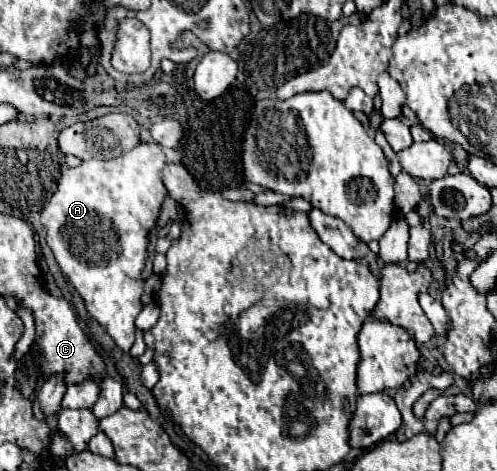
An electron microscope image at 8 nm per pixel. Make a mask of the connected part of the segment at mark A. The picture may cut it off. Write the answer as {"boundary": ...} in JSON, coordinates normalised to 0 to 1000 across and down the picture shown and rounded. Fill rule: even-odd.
{"boundary":[[[280,306],[268,318],[243,327],[227,340],[199,344],[167,344],[163,352],[127,361],[127,374],[115,391],[115,408],[103,416],[95,437],[82,450],[82,476],[95,493],[95,518],[107,531],[107,544],[123,569],[123,577],[139,590],[147,611],[163,624],[175,662],[191,675],[211,705],[231,722],[231,730],[260,747],[272,722],[272,675],[284,645],[288,594],[284,573],[296,548],[300,488],[320,463],[324,429],[336,416],[336,403],[324,386],[324,361],[332,352],[332,327],[320,306]]]}

